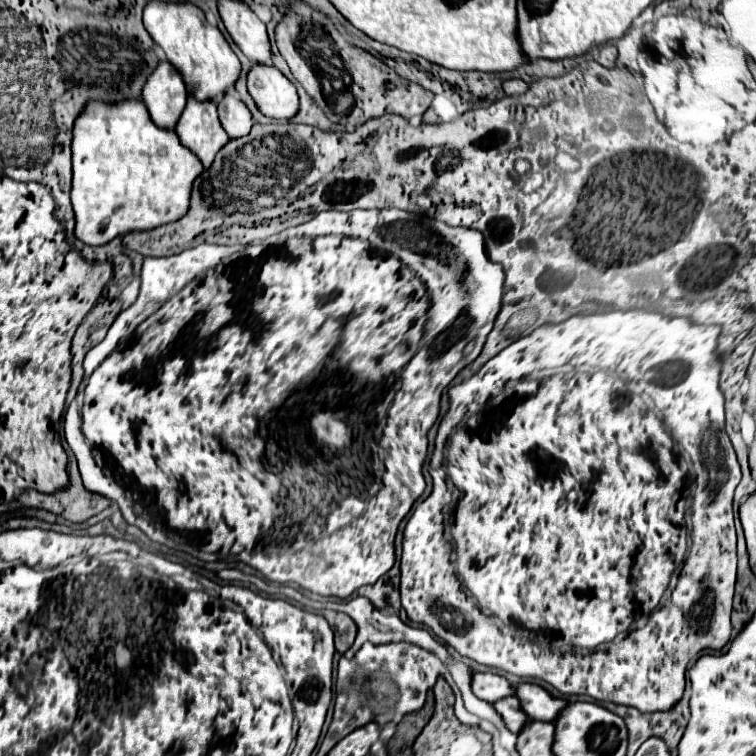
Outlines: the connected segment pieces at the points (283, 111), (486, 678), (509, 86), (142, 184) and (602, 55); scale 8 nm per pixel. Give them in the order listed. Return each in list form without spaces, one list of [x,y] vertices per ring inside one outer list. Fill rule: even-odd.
[[[253,66],[247,74],[247,88],[259,110],[271,118],[291,118],[299,108],[295,86],[275,66]]]
[[[475,672],[473,674],[473,692],[481,698],[481,700],[487,700],[487,702],[499,702],[501,698],[509,698],[513,696],[513,684],[499,676],[499,674],[481,674],[481,672]]]
[[[513,78],[513,80],[503,82],[503,90],[505,90],[505,94],[521,94],[521,92],[527,90],[527,84],[523,80]]]
[[[143,100],[129,102],[89,102],[73,126],[73,188],[71,202],[75,210],[75,236],[89,246],[101,246],[131,230],[151,230],[181,218],[189,208],[193,180],[201,174],[201,160],[181,146],[177,132],[157,126]]]
[[[605,44],[599,48],[599,54],[595,56],[595,60],[607,68],[613,68],[615,66],[615,58],[617,58],[617,48],[611,46],[611,44]]]

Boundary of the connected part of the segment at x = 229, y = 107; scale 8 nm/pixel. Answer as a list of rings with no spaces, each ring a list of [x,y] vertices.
[[[227,90],[221,100],[217,100],[219,120],[229,134],[229,138],[239,138],[251,130],[251,112],[235,90]]]

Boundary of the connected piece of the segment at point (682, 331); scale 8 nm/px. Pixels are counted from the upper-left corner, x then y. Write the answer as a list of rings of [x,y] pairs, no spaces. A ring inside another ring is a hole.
[[[613,310],[605,314],[587,314],[587,316],[571,316],[569,320],[555,326],[539,326],[529,336],[519,338],[497,356],[493,356],[477,374],[453,386],[449,390],[451,410],[443,416],[435,440],[435,450],[431,456],[429,472],[433,476],[433,492],[421,504],[417,502],[413,516],[405,526],[403,538],[403,558],[401,558],[401,604],[407,610],[413,622],[421,622],[431,628],[439,638],[447,640],[461,656],[467,656],[479,664],[511,672],[523,678],[541,678],[553,684],[561,694],[587,694],[595,700],[609,700],[623,706],[633,706],[641,712],[657,712],[669,710],[675,702],[681,700],[685,690],[685,670],[687,664],[699,656],[701,650],[713,648],[721,650],[731,636],[731,604],[733,604],[733,588],[735,588],[735,568],[737,568],[737,552],[735,552],[735,526],[733,526],[733,492],[741,480],[741,468],[735,458],[733,446],[723,430],[725,410],[723,410],[723,394],[719,390],[719,358],[715,356],[719,326],[703,326],[691,324],[687,318],[667,318],[659,312],[649,310]],[[521,372],[534,372],[530,377],[521,376]],[[641,392],[647,392],[653,400],[655,408],[663,414],[659,418],[655,410],[647,408],[641,398]],[[457,426],[457,432],[451,438],[449,446],[449,464],[445,468],[443,450],[449,438],[449,430]],[[449,478],[457,490],[453,496],[457,498],[455,522],[451,530],[451,542],[445,540],[445,524],[443,524],[443,508],[451,504]],[[685,478],[693,480],[695,494],[691,502],[691,550],[685,560],[685,566],[679,574],[679,582],[669,598],[657,608],[667,582],[673,574],[675,563],[683,563],[689,545],[688,531],[683,528],[675,534],[675,526],[681,526],[685,514]],[[453,548],[457,552],[457,572],[451,562]],[[539,634],[549,634],[555,648],[571,650],[561,652],[549,646],[543,646],[537,638]]]

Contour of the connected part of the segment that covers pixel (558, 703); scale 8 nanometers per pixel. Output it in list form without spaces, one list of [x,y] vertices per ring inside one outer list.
[[[519,684],[517,698],[521,700],[521,706],[527,716],[541,722],[553,722],[553,718],[557,718],[557,714],[569,704],[563,698],[551,696],[545,688],[537,684]]]

